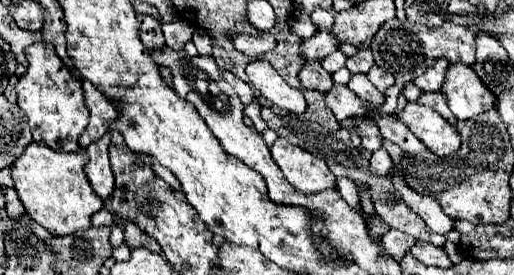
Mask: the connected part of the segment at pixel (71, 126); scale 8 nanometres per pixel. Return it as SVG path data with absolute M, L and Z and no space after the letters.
M35 42L27 48L29 68L19 78L17 90L17 104L27 114L27 122L33 132L35 142L45 142L49 148L59 152L75 152L79 150L79 136L87 128L89 110L83 100L81 78L71 74L61 58L57 56L55 48L47 42Z

